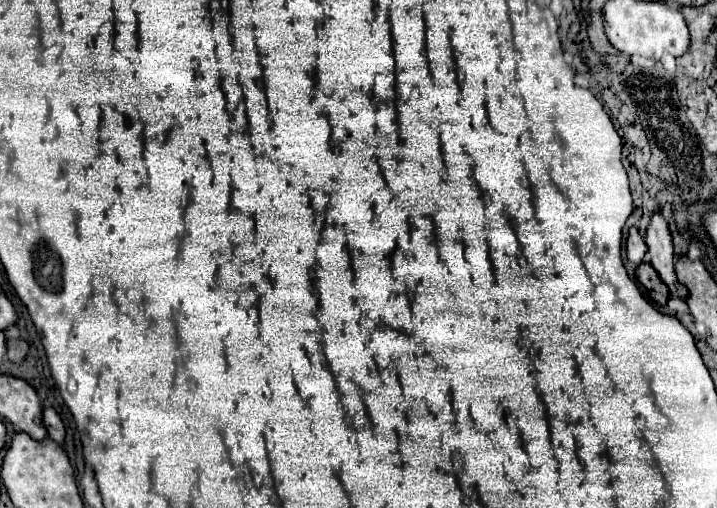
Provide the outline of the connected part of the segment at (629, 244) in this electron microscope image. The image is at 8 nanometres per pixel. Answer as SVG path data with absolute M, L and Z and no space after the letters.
M632 227L630 235L626 239L626 257L628 257L628 261L634 263L634 265L640 265L644 261L646 251L648 251L648 247L646 247L644 237L640 235L640 231L636 227Z

